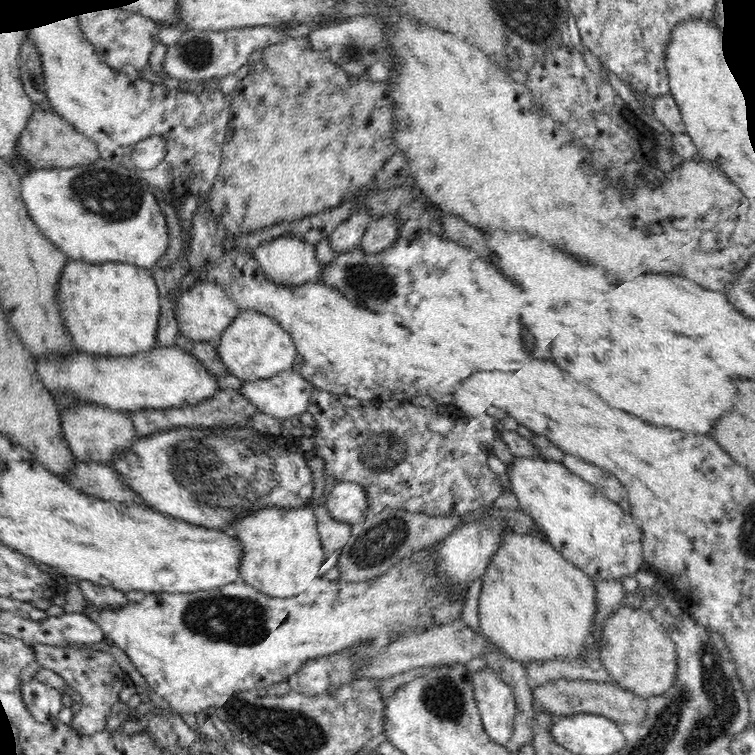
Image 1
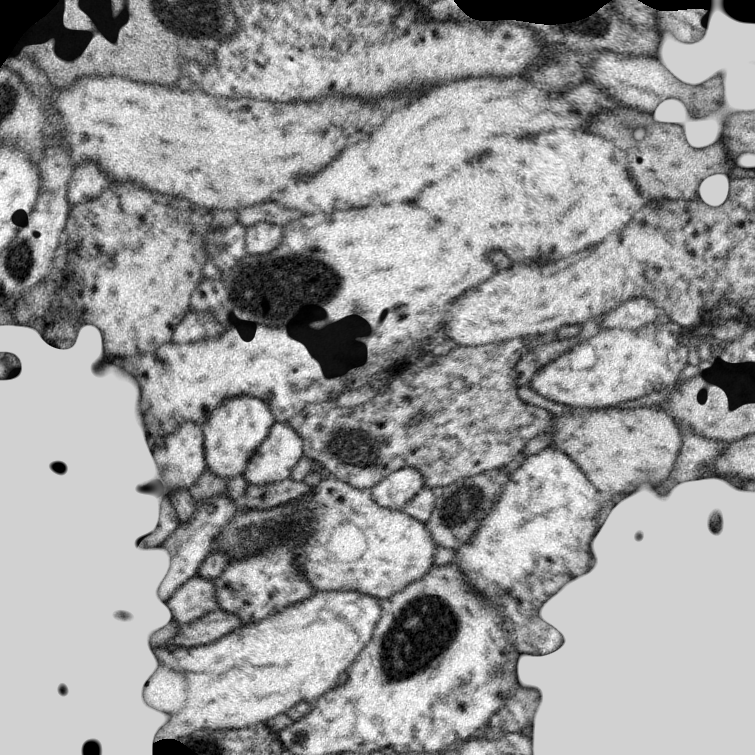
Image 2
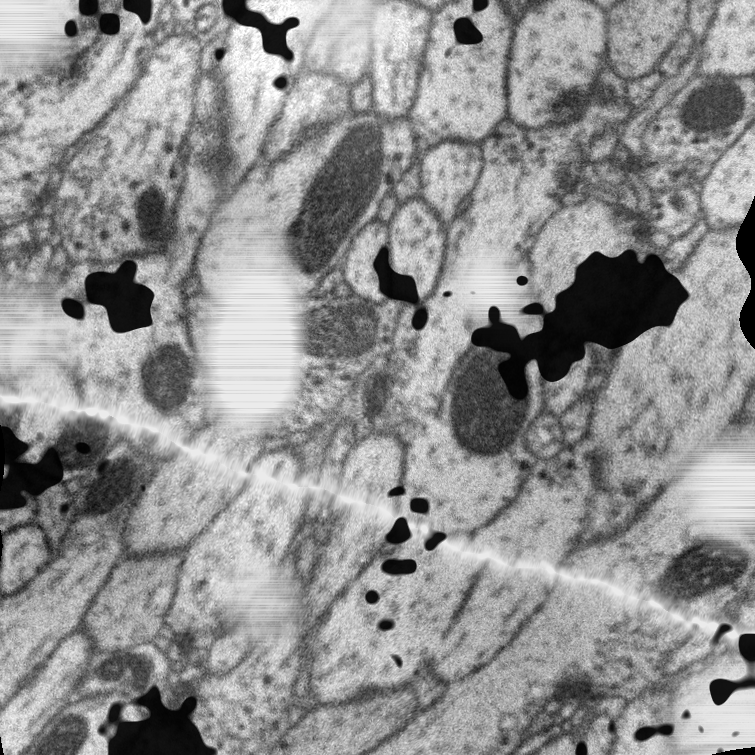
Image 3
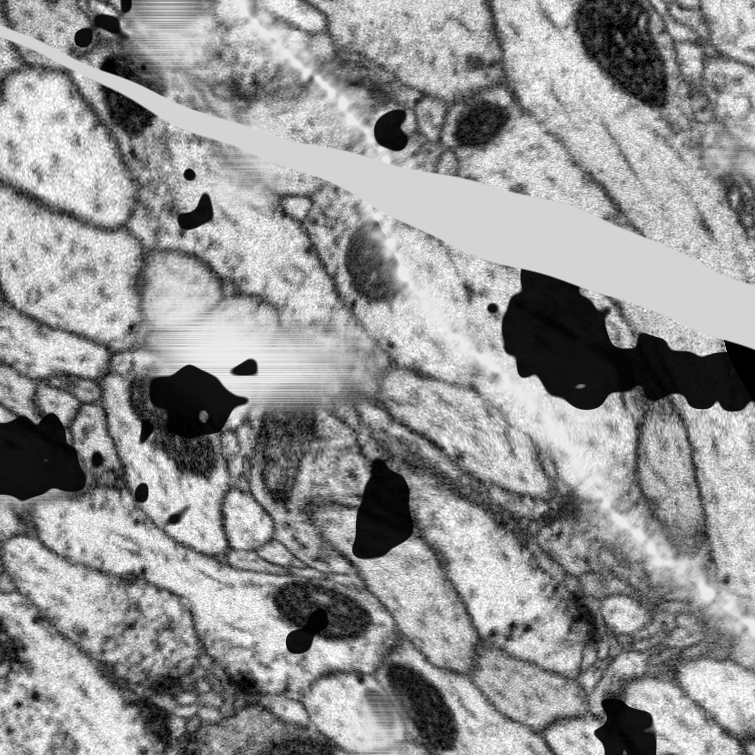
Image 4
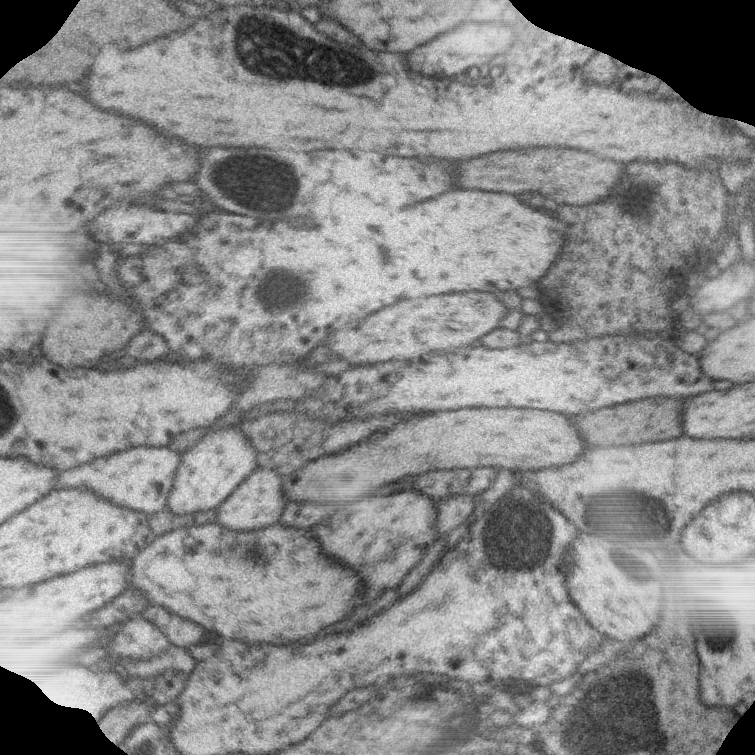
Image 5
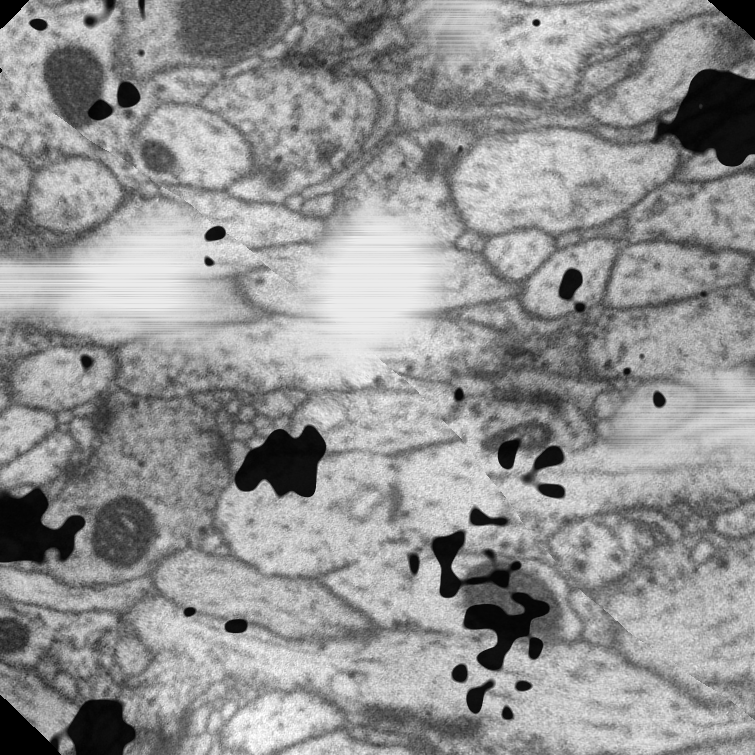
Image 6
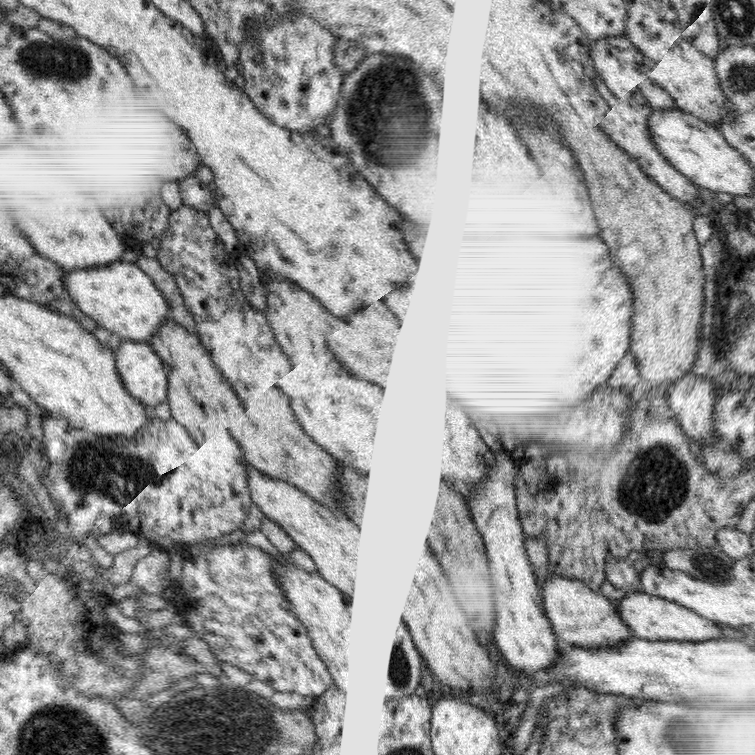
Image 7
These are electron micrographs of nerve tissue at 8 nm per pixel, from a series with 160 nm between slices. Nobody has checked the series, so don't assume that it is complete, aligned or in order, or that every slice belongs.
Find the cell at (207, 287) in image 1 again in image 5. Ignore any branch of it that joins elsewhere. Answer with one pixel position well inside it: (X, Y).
(141, 480)

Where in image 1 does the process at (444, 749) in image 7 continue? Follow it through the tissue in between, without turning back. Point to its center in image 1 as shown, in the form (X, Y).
(586, 735)

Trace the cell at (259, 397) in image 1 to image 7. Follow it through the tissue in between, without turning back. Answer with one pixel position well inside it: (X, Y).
(142, 375)

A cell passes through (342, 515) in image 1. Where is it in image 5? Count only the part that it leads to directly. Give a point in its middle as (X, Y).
(391, 534)

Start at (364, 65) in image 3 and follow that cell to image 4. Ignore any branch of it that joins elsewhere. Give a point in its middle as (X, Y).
(58, 407)

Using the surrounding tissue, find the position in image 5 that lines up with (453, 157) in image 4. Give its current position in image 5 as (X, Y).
(293, 214)

